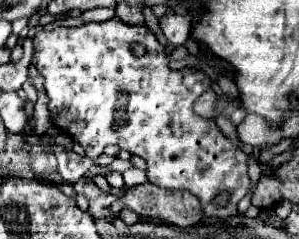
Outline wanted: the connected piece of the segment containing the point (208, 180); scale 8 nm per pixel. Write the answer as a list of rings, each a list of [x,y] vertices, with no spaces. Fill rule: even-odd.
[[[114,17],[114,19],[110,19],[110,21],[104,21],[104,23],[84,23],[84,25],[80,25],[80,27],[52,27],[52,29],[42,29],[42,31],[38,31],[36,35],[34,35],[34,49],[36,49],[36,53],[34,53],[34,59],[32,59],[32,63],[36,65],[36,69],[42,73],[42,77],[44,77],[44,89],[46,89],[46,95],[48,95],[48,99],[50,99],[50,103],[48,103],[48,109],[50,109],[50,115],[52,115],[52,121],[54,121],[54,125],[56,127],[60,127],[64,133],[70,133],[72,135],[72,139],[78,139],[78,143],[84,147],[84,151],[86,151],[86,155],[88,157],[92,157],[92,159],[96,159],[98,155],[102,155],[102,151],[104,151],[104,145],[118,145],[120,149],[124,149],[124,151],[128,151],[128,153],[132,153],[132,155],[138,155],[138,157],[142,157],[146,163],[148,163],[148,167],[146,167],[146,175],[148,175],[148,181],[152,181],[154,185],[158,185],[158,187],[162,187],[162,189],[186,189],[186,191],[190,191],[192,195],[196,195],[198,199],[200,199],[200,205],[202,205],[202,213],[204,213],[204,217],[206,219],[210,219],[210,217],[218,217],[218,219],[226,219],[226,217],[234,217],[234,215],[238,215],[238,201],[246,195],[246,191],[248,191],[248,187],[250,187],[250,177],[248,177],[248,169],[246,169],[246,153],[242,153],[228,137],[224,137],[222,135],[222,131],[218,129],[218,125],[214,123],[214,121],[210,121],[210,119],[204,119],[204,117],[200,117],[200,115],[196,115],[194,113],[194,101],[210,87],[210,77],[206,75],[206,73],[202,73],[202,71],[198,71],[198,69],[190,69],[190,67],[184,67],[184,69],[170,69],[170,53],[166,51],[166,47],[156,39],[156,35],[148,29],[148,27],[130,27],[130,25],[126,25],[126,23],[122,23],[118,17]],[[136,43],[140,43],[140,45],[144,45],[146,47],[146,53],[142,55],[142,57],[136,57],[134,53],[132,53],[132,45],[136,45]],[[222,191],[230,191],[230,203],[228,203],[228,207],[226,209],[214,209],[214,205],[212,205],[212,199],[218,195],[218,193],[222,193]]]

